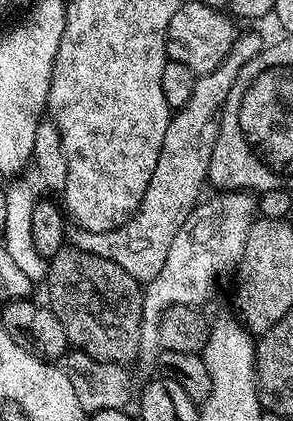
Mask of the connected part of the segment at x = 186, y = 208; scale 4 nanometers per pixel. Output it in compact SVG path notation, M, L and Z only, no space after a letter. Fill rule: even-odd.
M246 33L243 37L242 34L235 36L234 49L227 55L224 64L216 67L216 71L201 74L192 90L191 99L171 116L168 131L164 131L164 147L160 147L160 159L156 159L156 171L152 171L148 191L144 191L144 199L138 212L131 215L125 225L112 231L71 228L68 241L73 248L88 251L92 255L100 255L100 259L112 259L116 267L124 267L124 271L128 271L128 275L132 275L139 283L147 283L155 279L171 249L172 239L175 238L180 227L183 227L189 213L197 207L203 196L202 184L205 186L208 181L206 172L212 159L212 147L216 147L216 135L220 131L222 108L226 105L228 91L232 91L232 83L236 83L236 75L240 75L244 63L251 61L256 54L262 52L263 48L264 41L254 33Z

